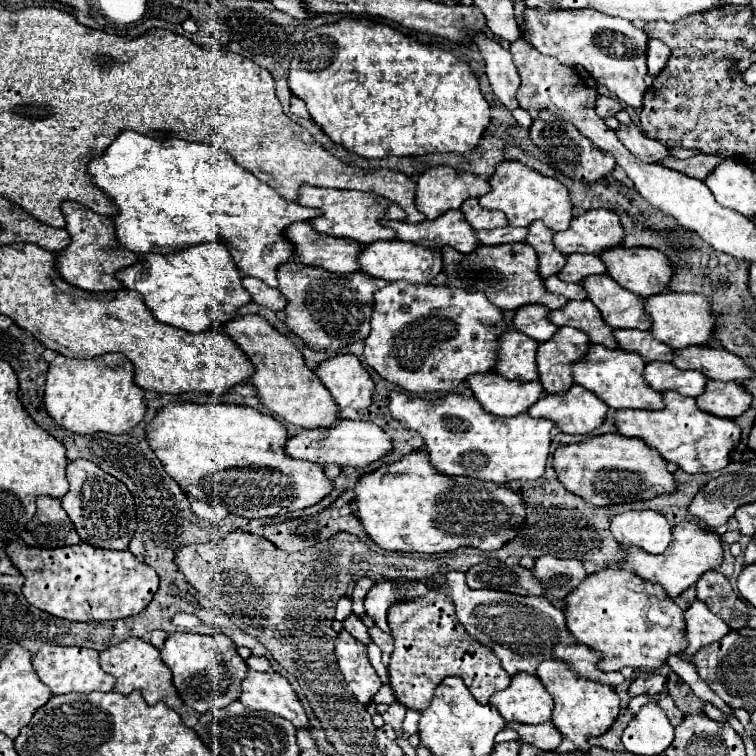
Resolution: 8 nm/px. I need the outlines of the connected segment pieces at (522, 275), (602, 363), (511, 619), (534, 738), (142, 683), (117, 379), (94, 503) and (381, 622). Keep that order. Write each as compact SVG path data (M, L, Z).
M526 242L500 244L500 246L480 246L480 252L470 254L456 252L454 248L442 248L444 254L444 276L450 288L464 288L468 292L484 292L492 304L502 310L516 310L526 304L544 304L550 310L562 308L566 304L564 296L550 294L538 276L538 256Z
M590 344L584 358L576 360L576 364L570 364L572 378L576 384L584 386L586 390L594 392L600 400L604 400L610 408L644 408L644 410L660 410L664 408L660 392L652 390L644 378L644 360L638 354L624 352L620 348L606 348L600 344Z
M444 572L444 584L430 584L434 592L440 592L448 598L452 598L456 606L456 616L464 630L492 650L492 654L500 660L502 668L514 676L518 672L536 674L536 668L544 660L560 660L568 668L572 668L574 674L582 678L590 678L594 682L608 684L616 688L624 682L624 676L620 672L600 672L596 668L596 662L600 660L600 654L592 648L586 648L586 644L576 642L564 624L564 612L556 606L552 606L542 596L518 596L510 592L500 590L472 590L468 588L462 572Z
M506 722L506 728L516 730L524 744L536 746L538 750L550 752L550 750L556 750L562 742L562 734L556 730L556 726L552 722L544 722L544 724L536 724L536 726Z
M128 638L128 640L124 640L112 648L106 648L104 652L100 652L100 666L104 672L108 672L116 678L116 684L114 684L116 692L130 694L132 690L140 690L148 704L156 704L162 700L168 708L176 710L182 716L184 724L190 728L194 728L196 720L200 718L200 714L196 710L182 704L180 696L176 694L176 688L172 688L170 668L162 662L160 650L156 646L152 646L150 642L144 642L142 638Z
M58 354L48 368L44 390L46 412L58 426L74 434L130 432L146 412L144 390L134 384L132 374L132 362L124 354L104 354L84 360Z
M88 460L70 462L66 474L70 490L62 498L62 508L74 522L74 528L80 534L82 542L104 550L128 550L128 544L134 538L138 526L134 498L128 488Z
M400 578L400 580L386 580L386 582L376 582L370 592L366 594L364 606L366 606L366 614L374 620L374 624L388 632L388 608L400 602L408 602L414 598L420 598L424 594L428 594L430 588L428 584L420 582L420 580L408 580L408 578Z

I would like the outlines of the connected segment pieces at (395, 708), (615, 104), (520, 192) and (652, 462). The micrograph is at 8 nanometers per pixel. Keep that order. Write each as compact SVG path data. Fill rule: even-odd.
M394 702L392 706L388 706L388 710L382 714L382 718L384 718L384 722L386 722L386 724L390 724L394 730L400 730L406 710L408 710L406 706L402 706L402 704Z
M598 96L598 104L596 104L596 112L602 116L602 118L610 118L610 116L616 116L624 106L616 100L616 98L610 98L610 96Z
M500 162L496 172L490 176L490 188L492 190L478 200L480 206L504 212L510 226L528 226L534 220L542 220L552 232L560 232L568 228L572 220L572 202L566 186L560 180L542 176L520 162Z
M618 432L558 446L552 464L558 480L568 492L582 496L586 502L596 506L648 500L674 490L674 476L668 470L668 462L656 454L654 448L646 446L644 440L636 436L622 436Z

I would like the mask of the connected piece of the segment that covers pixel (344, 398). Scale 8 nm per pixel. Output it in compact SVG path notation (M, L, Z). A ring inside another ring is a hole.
M338 354L334 358L324 360L314 368L314 374L328 388L328 392L334 396L334 402L336 402L338 408L350 406L354 410L364 410L364 408L370 406L374 382L372 382L370 374L366 372L366 368L360 364L360 360L354 354Z

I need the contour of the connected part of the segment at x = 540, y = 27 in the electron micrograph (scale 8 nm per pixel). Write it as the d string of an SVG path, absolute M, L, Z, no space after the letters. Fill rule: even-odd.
M526 8L524 10L524 22L520 24L520 34L542 54L554 56L564 66L584 66L598 84L606 86L622 104L640 108L642 96L646 92L644 76L648 74L646 68L646 42L648 36L644 30L634 28L628 20L610 18L596 10L552 10L552 12L540 12L538 8Z

